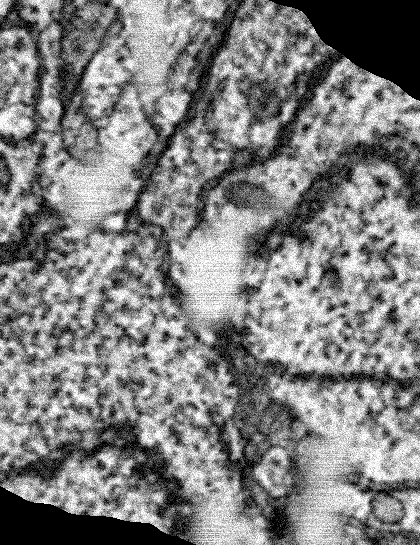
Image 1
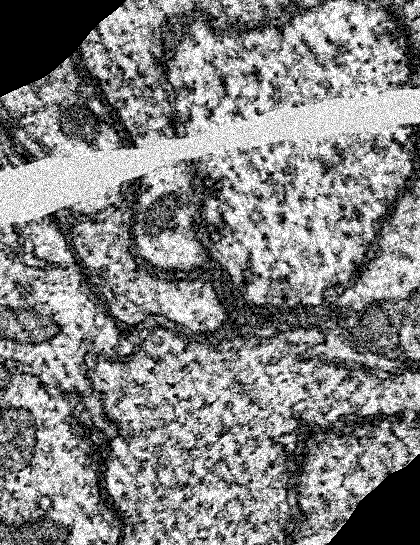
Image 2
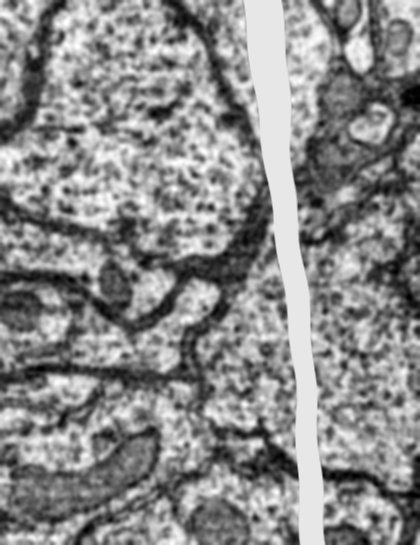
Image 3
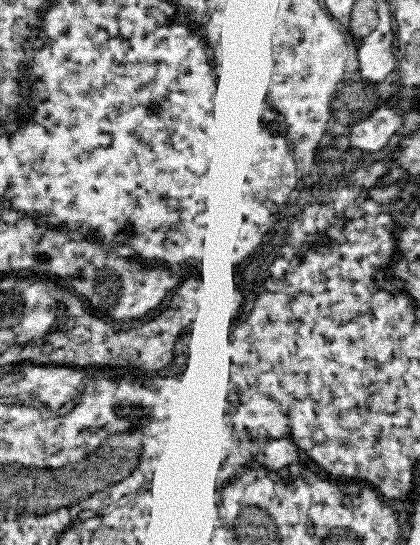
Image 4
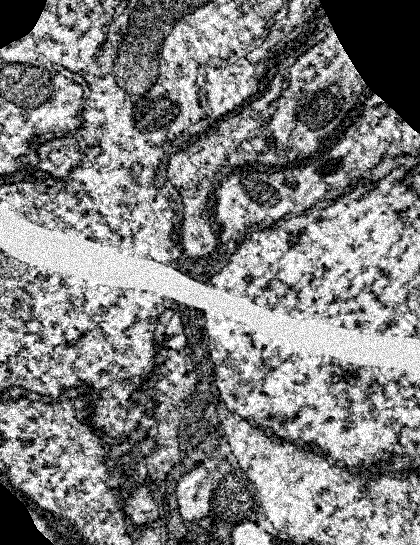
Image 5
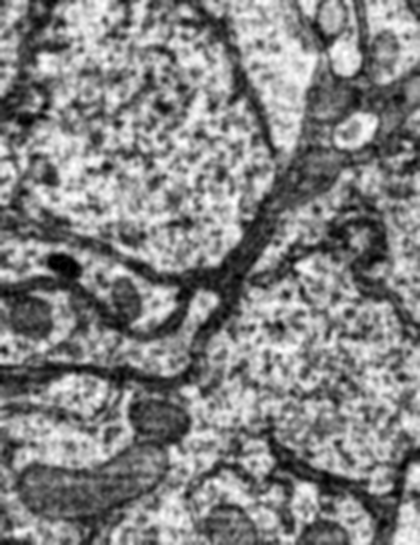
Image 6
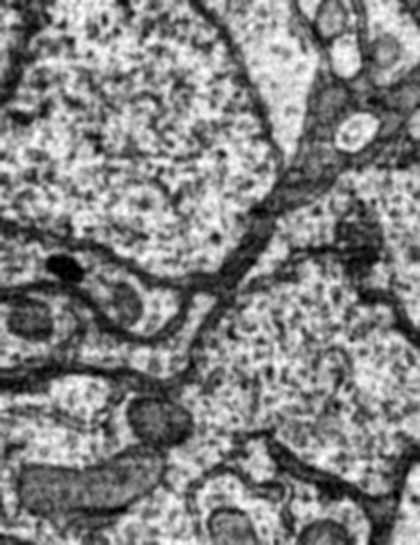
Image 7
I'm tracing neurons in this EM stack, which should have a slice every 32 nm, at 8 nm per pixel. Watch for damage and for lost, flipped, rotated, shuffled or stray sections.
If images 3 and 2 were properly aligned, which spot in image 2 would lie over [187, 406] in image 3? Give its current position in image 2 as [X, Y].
[96, 348]

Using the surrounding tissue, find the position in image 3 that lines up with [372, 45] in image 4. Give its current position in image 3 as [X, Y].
[354, 39]

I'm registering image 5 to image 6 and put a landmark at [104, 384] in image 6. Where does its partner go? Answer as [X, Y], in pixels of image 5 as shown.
[216, 108]

